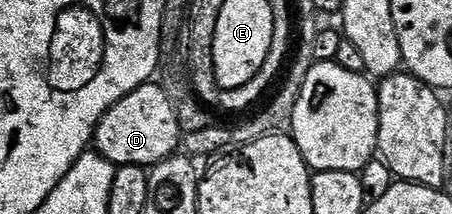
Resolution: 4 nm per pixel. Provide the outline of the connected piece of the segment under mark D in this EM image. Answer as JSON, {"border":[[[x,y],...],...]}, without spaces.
{"border":[[[158,84],[154,85],[141,86],[128,96],[124,96],[111,110],[107,110],[94,130],[93,145],[96,147],[97,153],[104,155],[109,162],[113,162],[115,167],[136,165],[153,168],[157,162],[163,162],[165,158],[171,157],[179,149],[184,131],[178,126],[177,114],[173,111],[163,87]]]}

